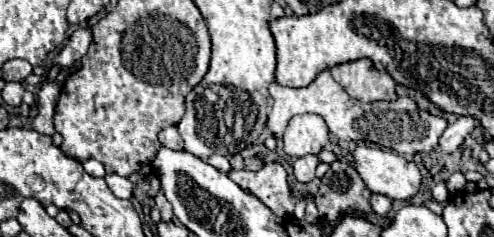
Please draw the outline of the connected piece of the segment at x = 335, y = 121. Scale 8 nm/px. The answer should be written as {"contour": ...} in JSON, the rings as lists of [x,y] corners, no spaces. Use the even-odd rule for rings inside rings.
{"contour":[[[322,71],[308,87],[292,89],[282,87],[278,83],[270,85],[270,95],[274,99],[272,111],[268,113],[268,129],[278,137],[284,133],[284,125],[300,113],[316,113],[324,117],[330,133],[344,141],[370,141],[386,149],[394,149],[400,155],[416,155],[424,151],[432,151],[438,145],[440,135],[448,127],[448,121],[436,117],[428,111],[420,111],[416,101],[410,95],[400,95],[396,101],[374,101],[364,103],[348,97],[344,87],[334,81],[330,71]]]}

